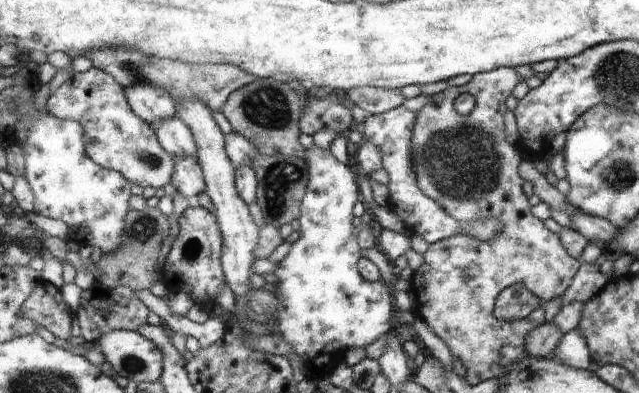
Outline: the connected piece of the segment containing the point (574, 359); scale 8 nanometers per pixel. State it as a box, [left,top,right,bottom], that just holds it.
[554,328,593,370]

